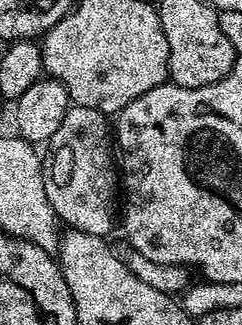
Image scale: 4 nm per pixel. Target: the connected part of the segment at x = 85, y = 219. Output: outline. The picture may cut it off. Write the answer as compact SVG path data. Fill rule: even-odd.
M69 105L62 125L58 127L58 132L54 132L46 150L45 190L57 219L65 227L90 232L99 238L111 235L112 205L118 202L118 170L114 165L114 142L110 137L109 119L94 108Z

